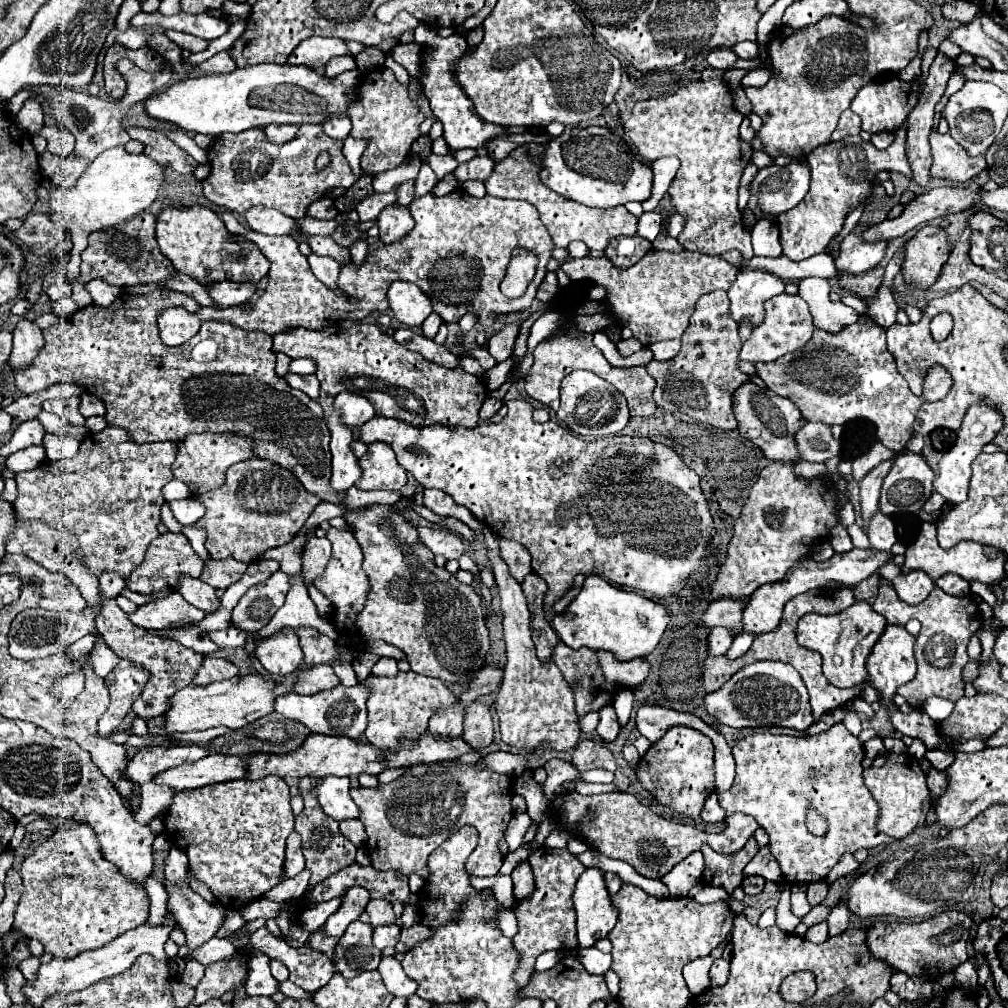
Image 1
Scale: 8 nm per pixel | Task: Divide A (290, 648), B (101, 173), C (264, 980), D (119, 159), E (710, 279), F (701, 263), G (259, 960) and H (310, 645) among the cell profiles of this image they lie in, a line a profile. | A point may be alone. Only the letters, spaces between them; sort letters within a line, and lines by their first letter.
A
B D
C G
E F
H

